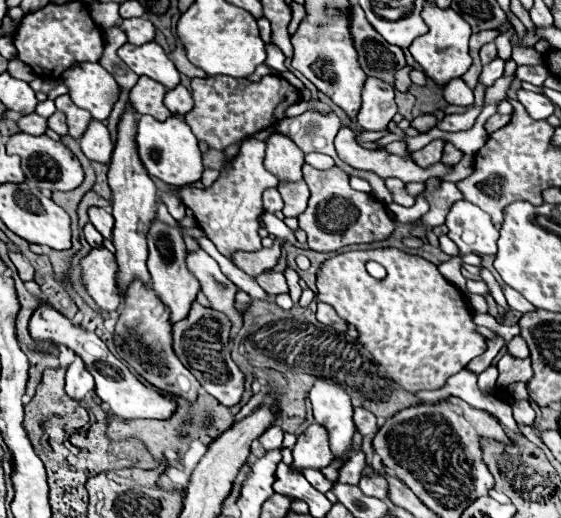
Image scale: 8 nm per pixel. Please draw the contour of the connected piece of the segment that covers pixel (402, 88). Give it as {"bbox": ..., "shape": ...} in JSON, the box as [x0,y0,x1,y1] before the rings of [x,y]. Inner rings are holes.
{"bbox":[392,66,412,92],"shape":[[[404,66],[404,68],[396,74],[396,80],[394,80],[392,86],[394,86],[398,92],[408,92],[408,88],[410,88],[410,84],[412,84],[412,80],[410,80],[410,76],[408,76],[410,70],[412,70],[410,66]]]}

